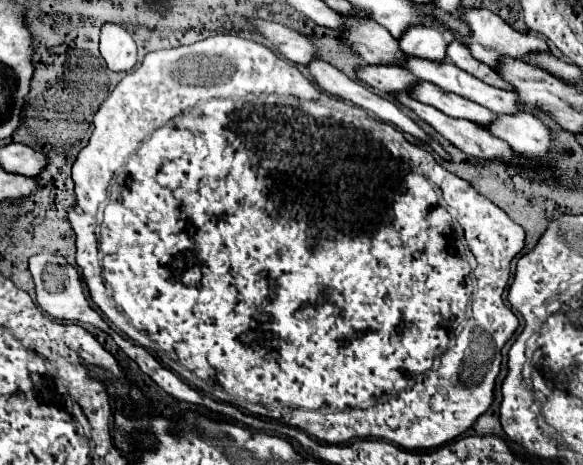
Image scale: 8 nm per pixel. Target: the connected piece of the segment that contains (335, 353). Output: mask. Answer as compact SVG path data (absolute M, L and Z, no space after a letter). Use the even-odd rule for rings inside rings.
M214 35L194 45L148 53L142 65L126 73L126 77L114 87L112 95L100 105L94 115L94 131L90 141L78 153L72 165L76 205L82 209L68 213L70 225L76 233L76 263L82 269L82 277L90 289L92 301L102 315L106 315L134 343L154 351L156 357L160 357L160 361L188 385L204 395L210 395L212 399L226 401L242 411L298 427L322 443L338 445L348 443L348 439L370 437L386 439L404 449L428 449L444 445L464 433L492 403L494 379L502 361L500 351L520 325L518 317L504 303L502 293L510 279L510 261L524 249L524 229L516 225L498 205L474 191L470 183L446 171L424 147L418 145L418 151L408 151L416 153L414 157L420 163L418 171L418 165L410 159L410 155L406 155L402 145L406 141L404 135L392 135L382 121L366 117L362 109L350 107L340 99L320 101L324 97L324 90L306 79L294 63L278 57L266 45L236 35ZM450 207L454 207L458 213L450 211ZM466 241L478 263L474 269L478 281L476 291ZM474 331L476 351L470 351ZM434 357L438 361L436 367L430 369Z

